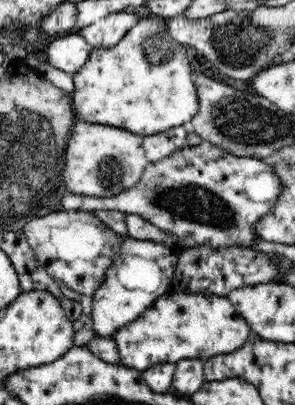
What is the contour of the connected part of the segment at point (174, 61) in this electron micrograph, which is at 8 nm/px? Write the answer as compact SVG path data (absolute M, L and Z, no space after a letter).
M153 21L137 22L117 45L94 48L85 65L74 74L72 104L81 119L113 125L140 136L179 127L198 112L195 83L185 45L159 29Z

